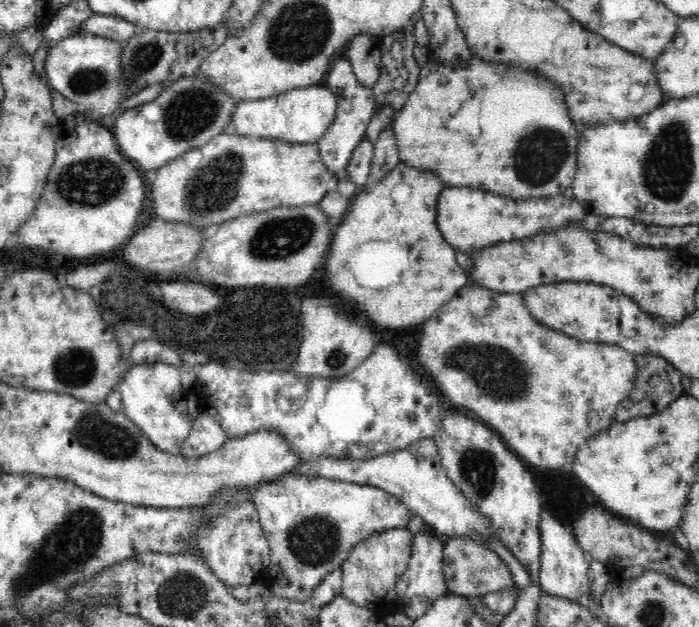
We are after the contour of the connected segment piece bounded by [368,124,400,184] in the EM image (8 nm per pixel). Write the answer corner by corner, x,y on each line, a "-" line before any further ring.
392,124
387,125
379,134
374,143
374,156
369,172
368,183
372,184
388,174
398,163
398,145
396,145
396,133

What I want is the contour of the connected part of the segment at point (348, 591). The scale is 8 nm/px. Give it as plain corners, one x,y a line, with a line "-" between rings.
390,528
372,534
356,544
350,556
341,565
343,585
341,594
357,606
375,610
384,602
392,602
397,595
397,582
408,568
411,558
412,538
407,528

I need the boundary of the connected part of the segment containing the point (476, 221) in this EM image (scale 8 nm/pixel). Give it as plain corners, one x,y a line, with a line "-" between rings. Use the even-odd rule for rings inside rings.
445,186
436,202
437,225
444,240
469,255
501,241
520,241
534,233
560,229
570,221
584,219
586,214
580,202
562,194
514,199
472,187

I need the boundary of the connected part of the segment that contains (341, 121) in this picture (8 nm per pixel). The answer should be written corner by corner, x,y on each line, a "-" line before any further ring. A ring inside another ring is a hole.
348,60
334,61
330,67
327,77
328,88
337,98
337,116
326,134
318,140
318,151
324,161
324,165
339,181
348,181
346,167
352,151
356,145
366,135
366,127
372,120
375,111
379,107
375,99
373,90
360,84
358,77
355,76
351,62

